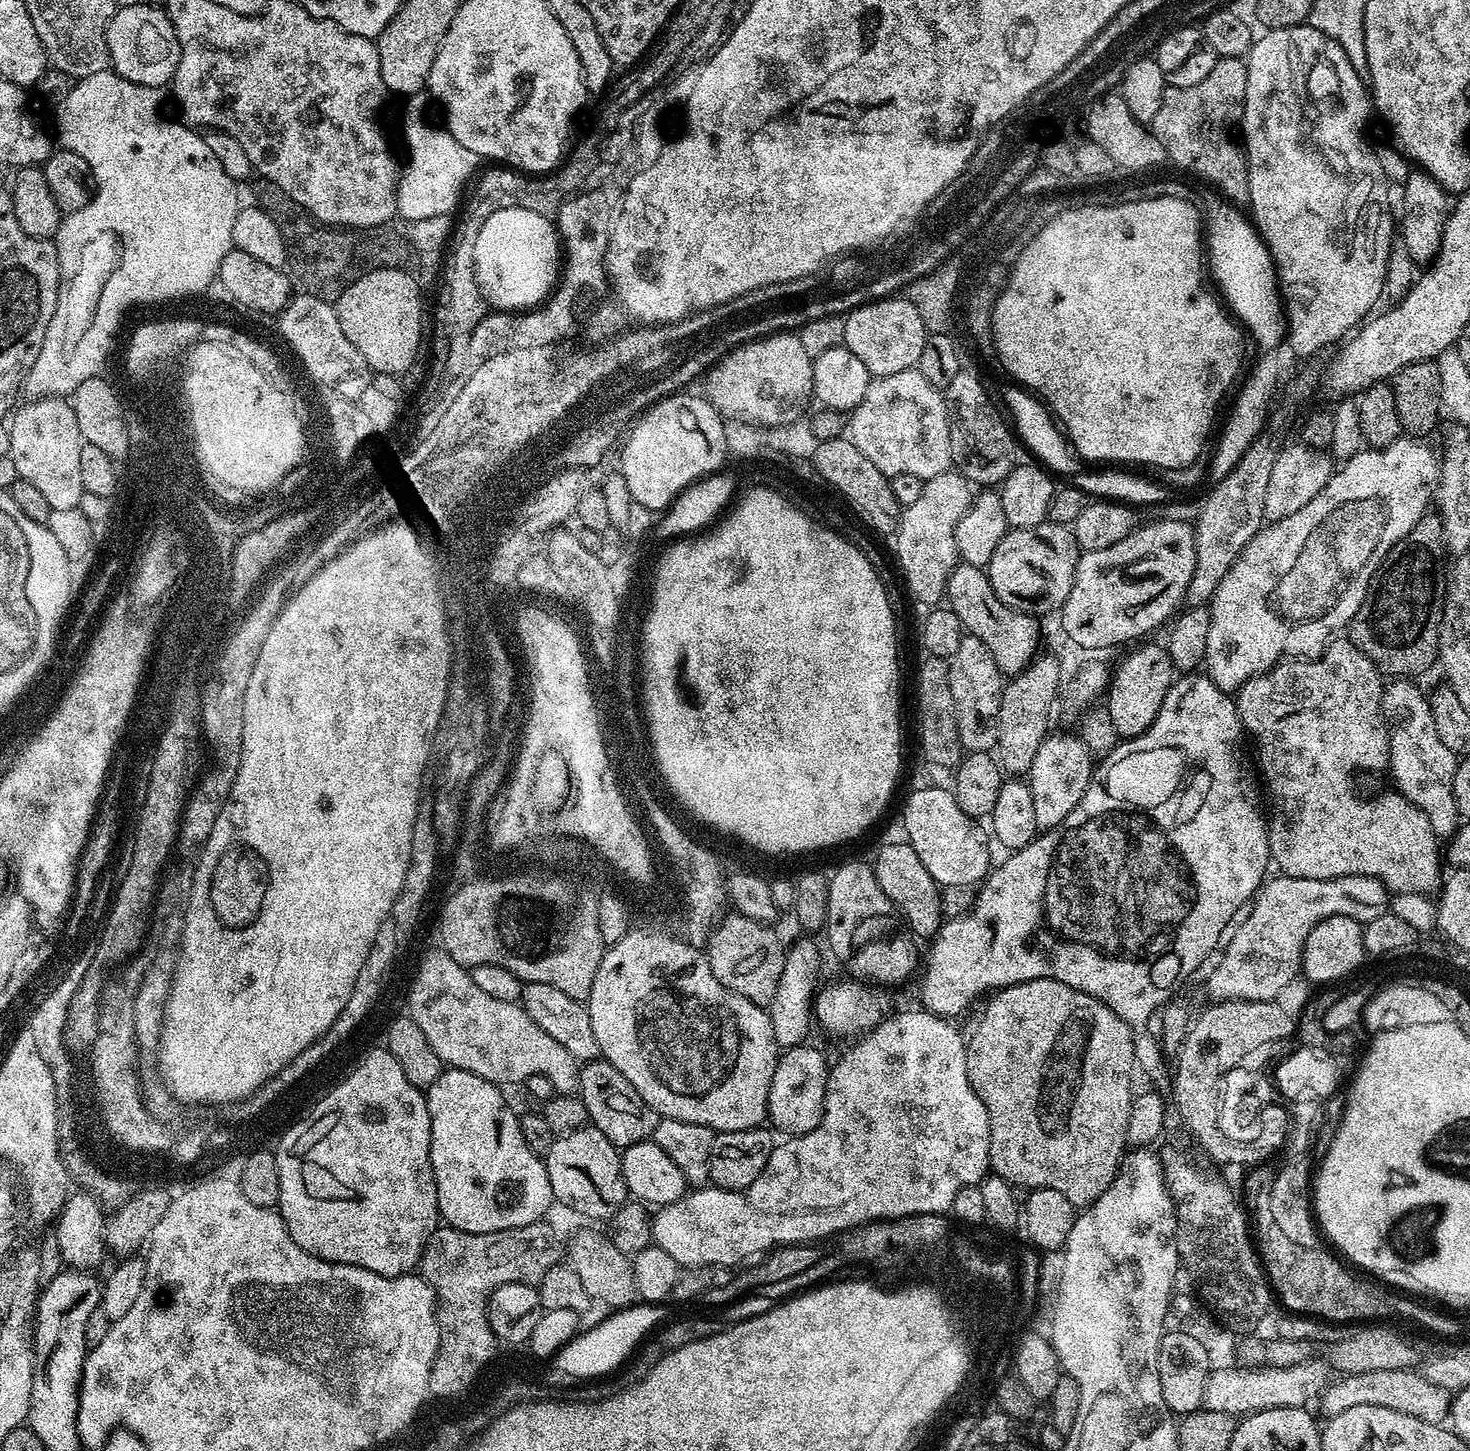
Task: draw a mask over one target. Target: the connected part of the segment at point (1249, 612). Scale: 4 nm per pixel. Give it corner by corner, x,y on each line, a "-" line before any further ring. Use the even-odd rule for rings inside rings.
1401,438
1390,442
1384,448
1369,447
1367,450
1357,452
1333,471
1327,486
1310,503
1302,506
1302,510
1298,510
1298,514
1290,514
1290,518
1265,523
1259,534
1250,538
1250,542
1240,551
1240,556
1234,562
1234,566
1230,566
1226,578
1222,578
1218,590
1210,601
1210,628
1207,635
1203,667
1206,669
1206,675
1222,691
1229,694
1235,693
1250,678
1254,678
1263,672
1269,672
1273,666
1285,658
1315,658
1320,656
1325,648
1332,643
1334,637
1343,633
1352,623
1354,614
1358,614
1358,610
1366,598
1368,588
1372,584
1372,577
1380,568
1380,563
1386,558
1388,551
1399,540
1406,538
1406,534
1410,534
1410,530
1414,530
1414,526
1429,511
1430,501
1436,491
1436,481
1440,478
1440,458
1437,449
1434,450
1430,445
1424,443
1428,442
1420,438

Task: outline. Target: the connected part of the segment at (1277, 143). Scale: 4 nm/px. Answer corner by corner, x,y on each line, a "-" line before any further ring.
1307,22
1289,28
1273,28
1263,34
1265,36
1261,40
1259,37
1253,43
1246,57
1248,66
1246,98
1239,126
1244,154
1248,157
1248,185
1250,186
1248,204
1250,209
1252,208
1250,219
1256,231
1260,233
1264,245
1268,247
1268,253
1272,256
1272,266
1276,269
1276,282
1282,301
1282,311
1286,317
1286,344
1289,344
1298,355
1310,356
1326,347
1327,344
1334,343
1335,340
1343,341
1373,311
1371,308
1376,303
1381,303
1384,295
1387,260
1390,258
1394,245
1394,238
1392,238
1394,220
1392,224
1392,208
1388,205
1390,182
1382,170
1382,162
1377,149
1375,147
1372,149
1371,142
1364,137
1364,123
1368,120
1368,108
1370,112
1368,101
1370,92
1362,83
1361,73
1356,72
1354,66
1350,66
1350,58
1346,58
1346,50
1342,50
1338,42
1326,38
1322,30
1313,28

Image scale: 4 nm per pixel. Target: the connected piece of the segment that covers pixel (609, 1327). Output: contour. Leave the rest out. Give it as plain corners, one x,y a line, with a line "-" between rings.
638,1302
609,1313
610,1316
598,1324
578,1332
571,1342
556,1352
552,1363
558,1371
574,1378
596,1380
611,1375
637,1351
646,1338
644,1336
668,1318
668,1312
664,1307
666,1306
662,1304

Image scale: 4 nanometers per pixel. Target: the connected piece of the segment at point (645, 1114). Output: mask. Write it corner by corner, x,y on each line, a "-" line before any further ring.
589,1060
581,1067
578,1095
586,1106
591,1127
602,1130
615,1148
623,1150
643,1140
651,1140
658,1119
656,1111
642,1102
642,1094
638,1094
638,1090
634,1090
634,1086
630,1086
626,1077
614,1070
608,1060

